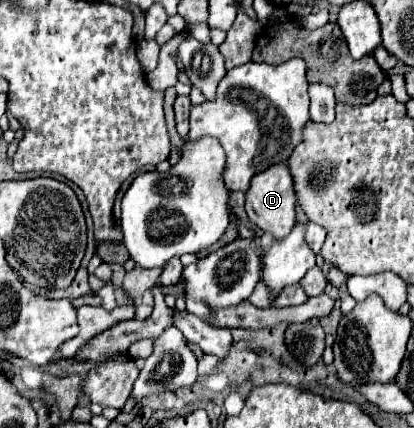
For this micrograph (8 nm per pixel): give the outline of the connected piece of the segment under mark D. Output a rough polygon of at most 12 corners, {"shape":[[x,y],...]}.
{"shape":[[287,164],[253,176],[245,212],[275,240],[295,224]]}

